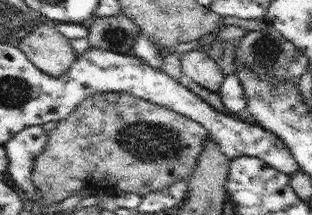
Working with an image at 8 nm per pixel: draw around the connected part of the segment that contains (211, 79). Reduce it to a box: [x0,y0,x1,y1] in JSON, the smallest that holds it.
[180,50,226,91]

